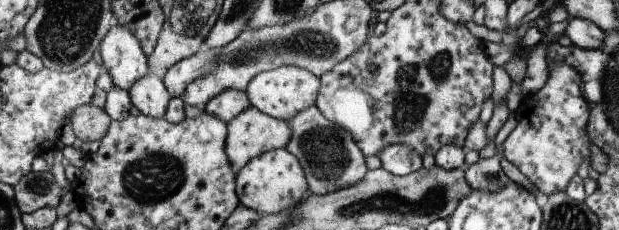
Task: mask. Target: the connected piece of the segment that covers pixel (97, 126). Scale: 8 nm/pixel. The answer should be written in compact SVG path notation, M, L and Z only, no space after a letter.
M84 104L75 109L72 115L72 129L83 141L102 139L110 127L110 118L105 108Z

